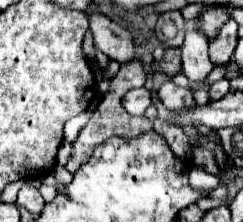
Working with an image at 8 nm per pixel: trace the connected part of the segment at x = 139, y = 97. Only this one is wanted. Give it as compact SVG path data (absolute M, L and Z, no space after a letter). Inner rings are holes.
M132 88L122 98L122 106L132 116L144 116L144 112L150 104L152 104L152 94L146 88Z

